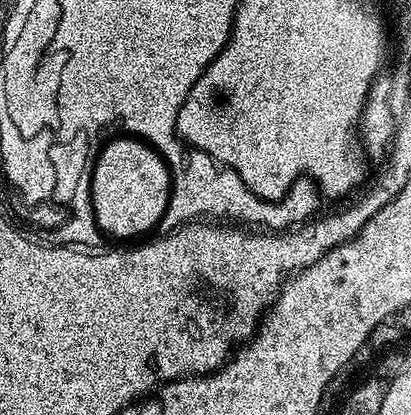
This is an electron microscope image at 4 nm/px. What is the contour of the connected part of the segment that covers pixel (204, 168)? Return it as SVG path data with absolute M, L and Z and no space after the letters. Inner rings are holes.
M193 151L191 155L192 161L189 162L188 169L177 180L175 177L174 183L171 185L168 194L168 205L158 225L161 233L175 232L176 229L184 227L185 224L199 221L201 218L211 218L216 222L231 222L236 226L252 226L248 224L257 224L260 230L288 230L304 222L304 212L308 212L308 200L317 200L322 196L319 187L300 188L300 192L293 192L289 188L287 196L279 202L263 200L258 194L250 191L246 186L246 182L242 182L242 178L234 169L225 168L224 165L217 164L205 152Z

